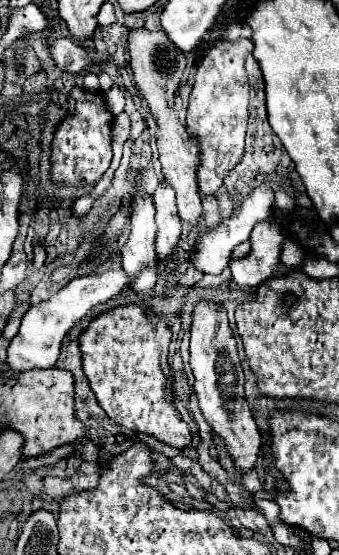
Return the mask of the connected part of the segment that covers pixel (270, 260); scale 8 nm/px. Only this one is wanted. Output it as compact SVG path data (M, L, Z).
M267 221L261 223L261 237L253 237L251 253L229 263L231 279L239 287L257 287L265 283L279 263L283 241L285 235L281 233L281 229L277 229L277 225Z

